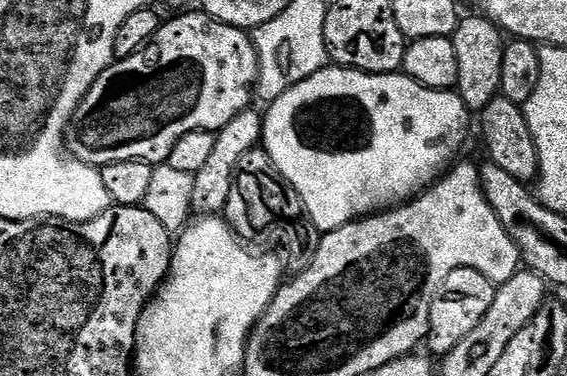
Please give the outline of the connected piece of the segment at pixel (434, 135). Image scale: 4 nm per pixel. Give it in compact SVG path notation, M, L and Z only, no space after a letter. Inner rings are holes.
M327 65L323 70L307 77L306 80L299 81L298 84L287 89L277 100L270 102L267 109L269 111L264 112L263 149L271 157L275 169L279 169L279 173L292 185L295 193L299 193L309 219L321 233L334 231L348 223L355 223L362 217L376 215L382 211L402 206L409 200L416 199L422 191L428 191L442 175L446 174L447 168L458 158L458 156L456 157L457 150L465 143L465 130L468 129L469 118L471 118L469 108L465 106L465 102L461 100L461 96L457 94L456 90L436 91L423 86L422 83L415 82L404 73L370 75L367 71L350 71L348 67L336 65Z

